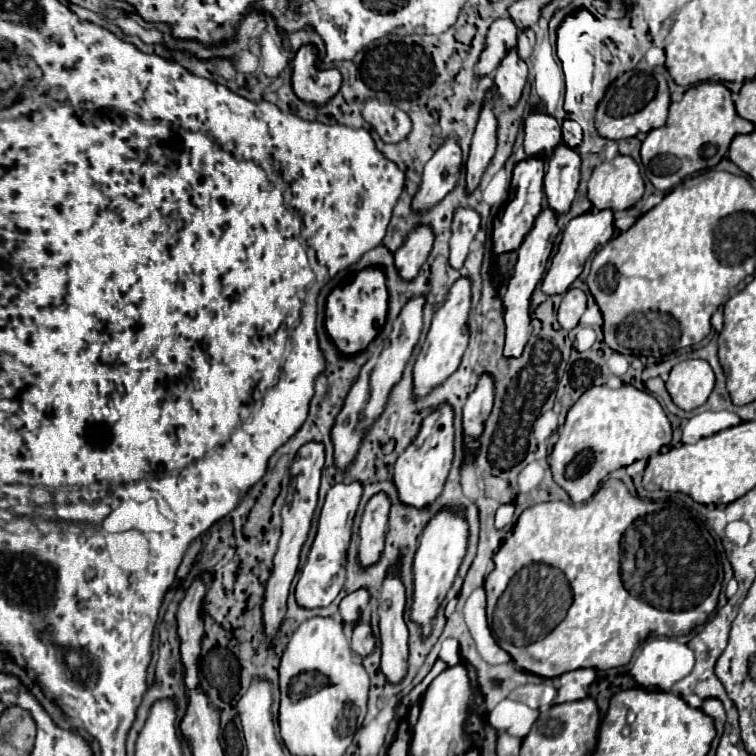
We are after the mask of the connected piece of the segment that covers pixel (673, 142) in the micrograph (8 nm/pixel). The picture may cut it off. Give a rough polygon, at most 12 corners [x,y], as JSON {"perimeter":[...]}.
{"perimeter":[[720,82],[670,104],[642,142],[658,190],[714,168],[754,124]]}

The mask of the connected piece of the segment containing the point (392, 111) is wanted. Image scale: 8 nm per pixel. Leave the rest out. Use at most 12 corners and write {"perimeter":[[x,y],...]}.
{"perimeter":[[378,98],[364,102],[362,116],[390,144],[412,130],[406,112]]}

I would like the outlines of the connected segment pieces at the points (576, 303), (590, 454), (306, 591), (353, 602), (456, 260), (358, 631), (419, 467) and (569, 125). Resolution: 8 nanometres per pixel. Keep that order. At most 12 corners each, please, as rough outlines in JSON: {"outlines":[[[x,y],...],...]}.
{"outlines":[[[570,288],[558,308],[558,322],[570,330],[586,310],[586,294]],[[632,384],[592,386],[552,450],[580,504],[612,470],[670,444],[670,422]],[[362,484],[328,490],[296,586],[304,608],[328,606],[346,578]],[[358,588],[340,602],[344,622],[360,620],[370,592]],[[458,206],[452,218],[450,264],[460,268],[480,228],[480,214]],[[356,622],[350,644],[362,658],[376,640],[368,622]],[[438,404],[394,464],[400,500],[432,504],[454,458],[454,410]],[[562,122],[564,144],[576,148],[582,142],[580,124]]]}

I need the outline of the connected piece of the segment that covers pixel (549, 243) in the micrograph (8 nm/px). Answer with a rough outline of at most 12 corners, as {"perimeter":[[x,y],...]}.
{"perimeter":[[544,208],[504,288],[504,356],[530,336],[530,296],[560,228]]}

